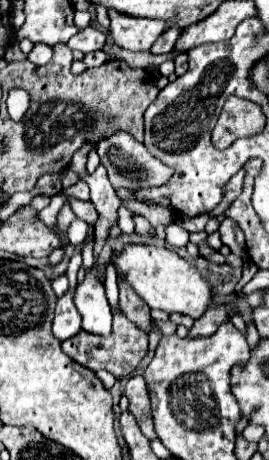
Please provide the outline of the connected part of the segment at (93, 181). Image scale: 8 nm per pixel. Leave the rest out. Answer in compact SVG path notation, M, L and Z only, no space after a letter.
M102 164L96 168L96 172L84 174L80 178L90 186L90 202L94 204L94 208L98 212L98 222L94 226L96 242L94 242L93 248L96 265L97 258L103 249L104 240L106 240L110 228L116 226L118 208L122 206L122 200L116 196L114 188L112 188L112 184L110 184L110 180L106 176L106 168Z

